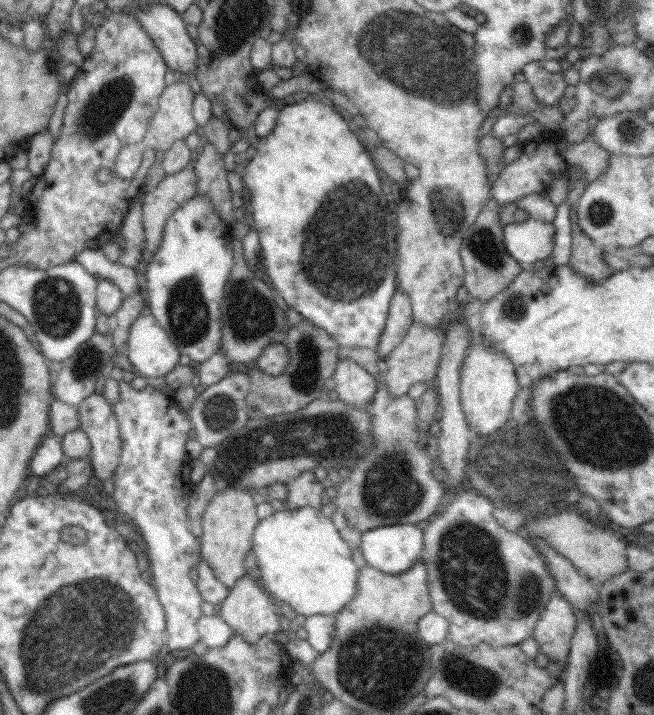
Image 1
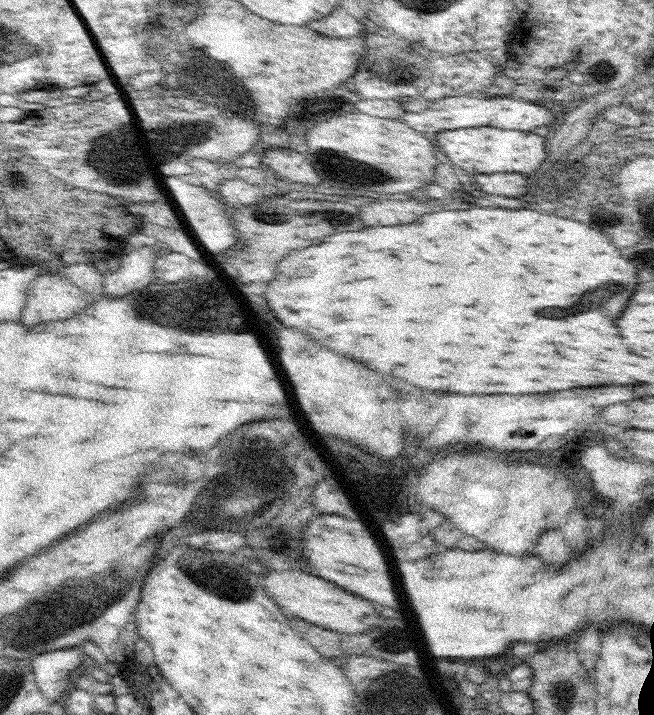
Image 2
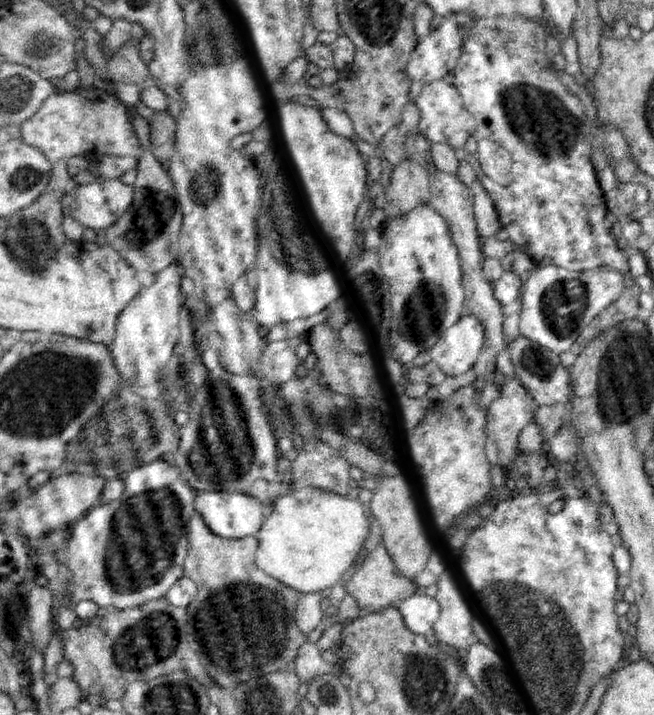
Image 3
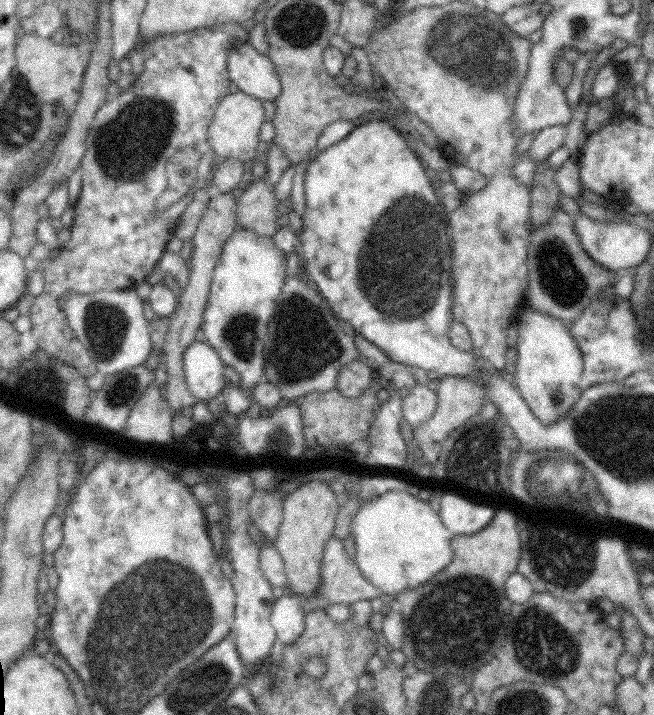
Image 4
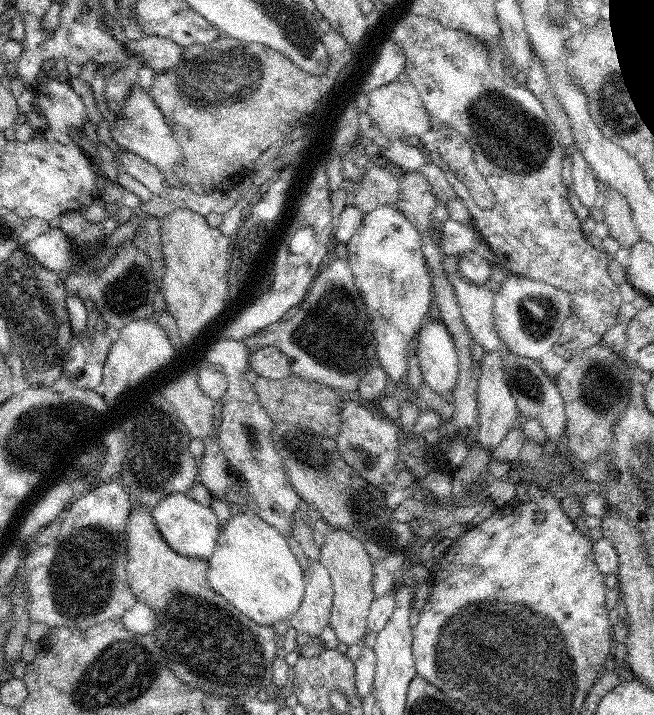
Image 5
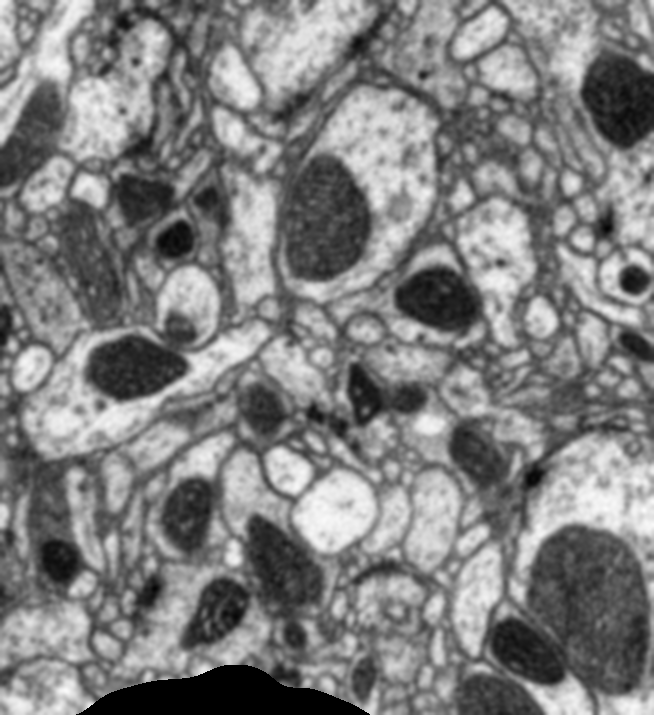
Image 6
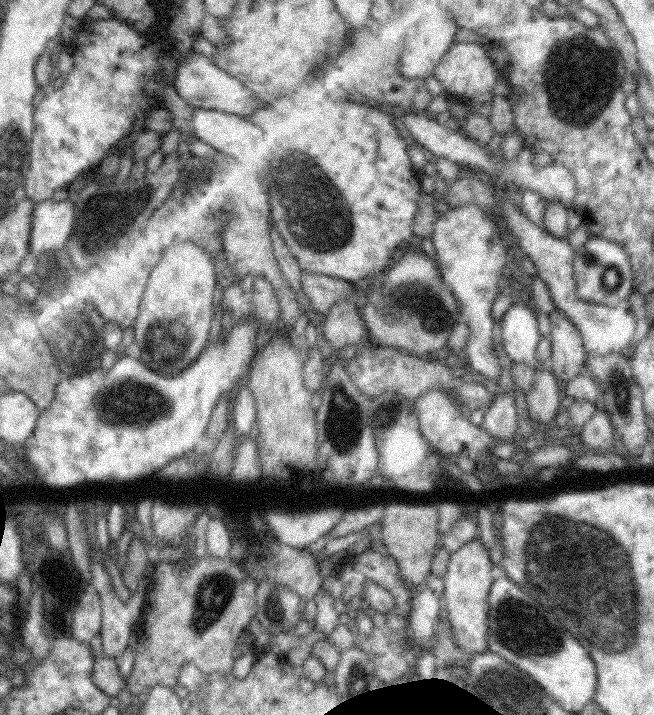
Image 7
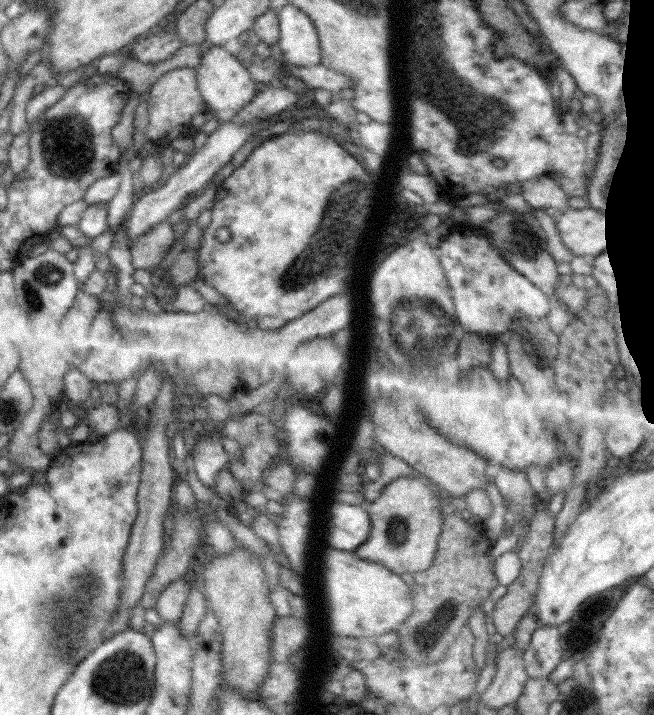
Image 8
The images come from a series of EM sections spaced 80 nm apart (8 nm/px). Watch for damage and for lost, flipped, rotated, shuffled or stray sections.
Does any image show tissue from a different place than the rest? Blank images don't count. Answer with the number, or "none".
2

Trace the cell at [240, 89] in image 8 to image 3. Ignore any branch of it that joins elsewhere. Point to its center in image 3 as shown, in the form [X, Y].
[434, 56]

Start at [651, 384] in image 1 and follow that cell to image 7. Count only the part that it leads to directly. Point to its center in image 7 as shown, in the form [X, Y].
[16, 415]

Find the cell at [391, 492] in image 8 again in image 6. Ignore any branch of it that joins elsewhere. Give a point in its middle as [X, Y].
[288, 580]

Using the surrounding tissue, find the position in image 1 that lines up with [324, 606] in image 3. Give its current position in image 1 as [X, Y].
[306, 631]

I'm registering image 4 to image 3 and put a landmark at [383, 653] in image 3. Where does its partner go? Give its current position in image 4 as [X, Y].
[320, 658]

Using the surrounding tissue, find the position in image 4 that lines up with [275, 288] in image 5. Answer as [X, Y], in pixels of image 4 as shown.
[359, 299]

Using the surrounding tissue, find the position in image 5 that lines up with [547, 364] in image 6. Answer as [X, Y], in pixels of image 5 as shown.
[453, 433]

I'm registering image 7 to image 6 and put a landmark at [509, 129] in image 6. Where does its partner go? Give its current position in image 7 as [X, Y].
[470, 128]

